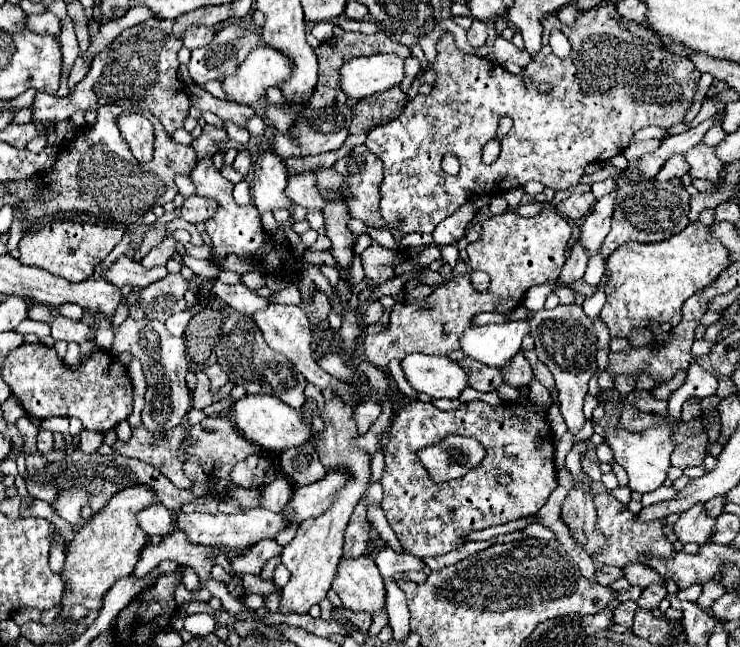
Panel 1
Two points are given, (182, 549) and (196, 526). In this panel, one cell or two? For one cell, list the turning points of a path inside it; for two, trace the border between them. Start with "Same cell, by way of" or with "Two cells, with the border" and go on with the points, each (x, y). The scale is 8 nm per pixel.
Two cells, with the border (176, 528), (186, 533), (187, 539), (190, 539), (192, 544), (205, 547), (223, 547), (224, 550), (232, 552)

